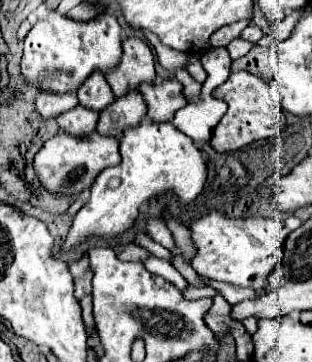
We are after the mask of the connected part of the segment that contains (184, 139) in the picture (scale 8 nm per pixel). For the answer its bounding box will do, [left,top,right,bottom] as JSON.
[63,118,207,250]

